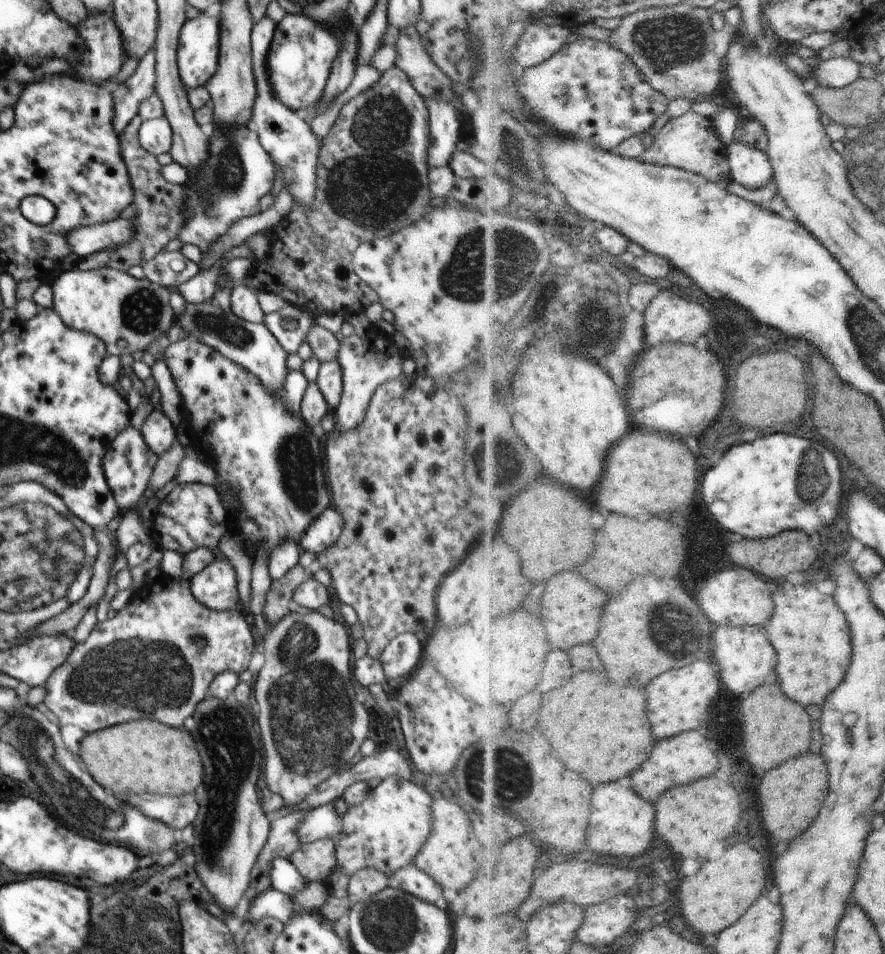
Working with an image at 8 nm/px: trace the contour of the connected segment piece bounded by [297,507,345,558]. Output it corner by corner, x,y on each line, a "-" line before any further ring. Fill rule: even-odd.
325,508
297,542
300,550
313,553
318,558
340,538
344,526
345,520
338,509

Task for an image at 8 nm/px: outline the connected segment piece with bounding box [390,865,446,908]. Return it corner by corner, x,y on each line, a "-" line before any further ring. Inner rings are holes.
416,865
400,868
392,874
390,881
409,895
416,896
418,900
434,904
438,908
446,908
446,904
442,902
442,888

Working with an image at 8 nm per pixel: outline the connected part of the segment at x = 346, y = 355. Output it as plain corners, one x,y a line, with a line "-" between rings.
355,334
344,337
337,352
338,364
342,368
344,386
340,404
333,411
338,430
352,432
352,428
358,428
364,422
366,410
368,410
370,399
376,388
383,382
403,376
403,358
400,357
398,350
398,346
395,342
392,342
392,338
388,334
380,337
380,341
360,338

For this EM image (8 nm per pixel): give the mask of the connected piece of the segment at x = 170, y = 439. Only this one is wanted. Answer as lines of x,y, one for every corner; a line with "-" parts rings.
159,407
146,418
141,432
144,442
158,456
166,452
177,438
176,428

